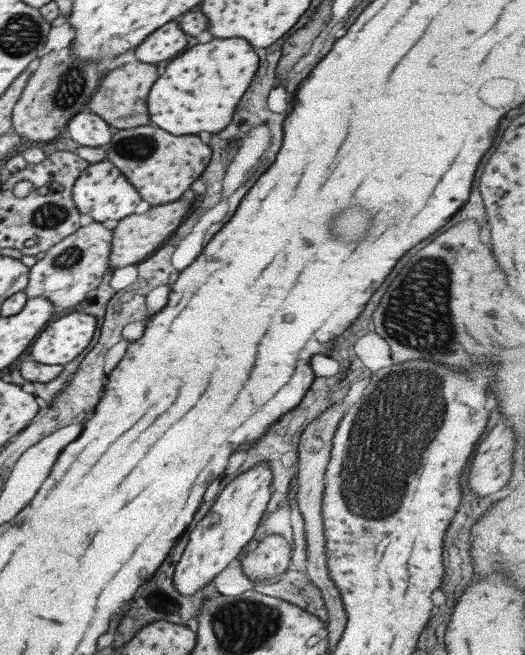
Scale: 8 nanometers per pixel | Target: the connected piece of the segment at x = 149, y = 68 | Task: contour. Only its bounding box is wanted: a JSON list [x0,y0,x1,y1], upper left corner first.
[88,62,158,128]

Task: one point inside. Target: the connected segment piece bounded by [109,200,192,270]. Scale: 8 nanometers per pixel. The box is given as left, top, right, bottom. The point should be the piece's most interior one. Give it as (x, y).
(135, 237)

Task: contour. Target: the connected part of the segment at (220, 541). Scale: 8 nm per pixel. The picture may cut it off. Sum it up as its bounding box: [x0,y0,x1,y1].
[173,462,273,596]

